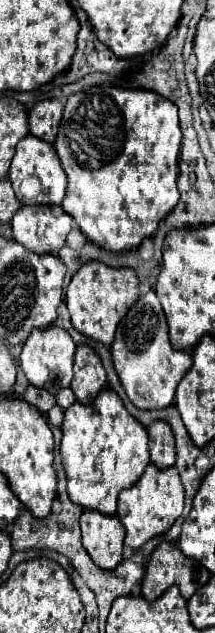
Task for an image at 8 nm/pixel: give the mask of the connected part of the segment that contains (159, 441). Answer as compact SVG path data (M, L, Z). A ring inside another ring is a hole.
M156 420L148 426L148 434L150 434L150 460L152 464L156 464L158 468L170 468L174 466L174 434L172 428L162 422Z

